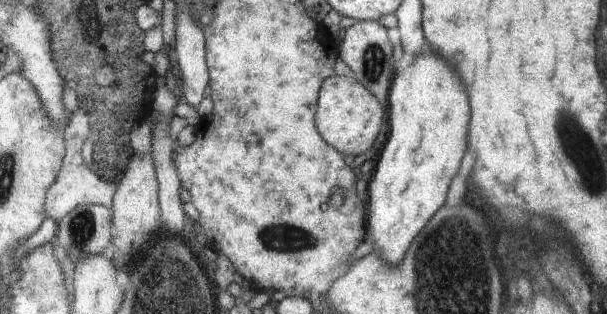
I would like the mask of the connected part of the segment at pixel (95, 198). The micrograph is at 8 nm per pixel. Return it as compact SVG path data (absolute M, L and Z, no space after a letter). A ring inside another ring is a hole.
M80 103L79 108L70 117L69 124L63 129L64 146L66 149L65 159L59 174L57 174L57 178L55 178L55 182L47 188L47 194L45 194L47 216L52 217L57 223L63 220L71 210L80 205L112 206L116 185L97 176L91 168L84 164L82 158L82 146L87 139L86 134L89 131L89 122L89 116Z

